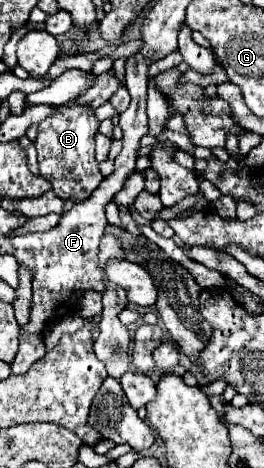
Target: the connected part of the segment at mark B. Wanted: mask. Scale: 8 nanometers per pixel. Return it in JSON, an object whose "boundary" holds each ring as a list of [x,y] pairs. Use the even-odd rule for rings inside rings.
{"boundary":[[[73,101],[67,105],[61,105],[61,109],[43,119],[39,123],[39,135],[35,139],[35,149],[39,157],[39,171],[41,177],[45,177],[51,183],[51,189],[61,199],[75,199],[83,201],[91,195],[93,189],[99,187],[103,181],[103,175],[99,173],[99,163],[95,161],[95,133],[99,129],[99,123],[91,109],[87,107],[75,107]]]}

